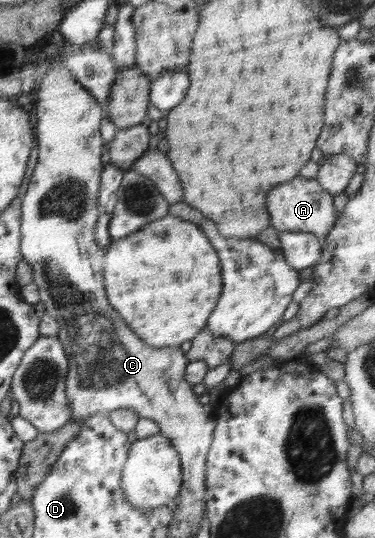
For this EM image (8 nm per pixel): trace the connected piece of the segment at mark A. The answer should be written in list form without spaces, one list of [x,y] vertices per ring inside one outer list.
[[[296,178],[288,184],[278,184],[272,194],[268,194],[268,215],[270,226],[278,233],[282,232],[310,232],[322,239],[332,230],[336,224],[339,213],[334,207],[333,196],[322,188],[322,185],[314,179]]]

